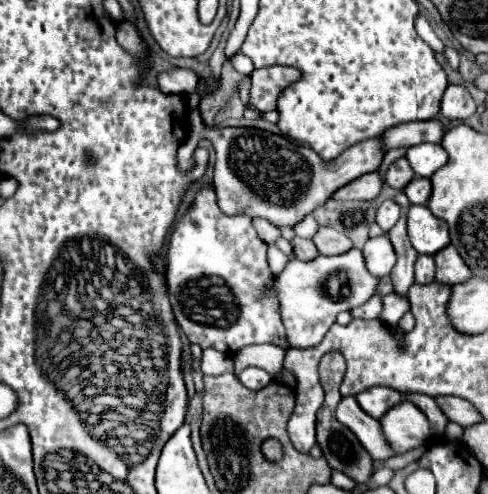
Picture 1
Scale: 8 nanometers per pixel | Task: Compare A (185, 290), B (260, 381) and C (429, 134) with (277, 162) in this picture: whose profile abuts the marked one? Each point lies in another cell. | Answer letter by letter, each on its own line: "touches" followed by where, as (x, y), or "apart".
A: touches (222, 211)
B: apart
C: touches (383, 143)

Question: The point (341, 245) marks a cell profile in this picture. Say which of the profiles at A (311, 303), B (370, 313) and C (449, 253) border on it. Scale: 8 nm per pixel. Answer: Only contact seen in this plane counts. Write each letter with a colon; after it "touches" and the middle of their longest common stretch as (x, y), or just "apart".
A: touches (336, 254)
B: apart
C: apart

